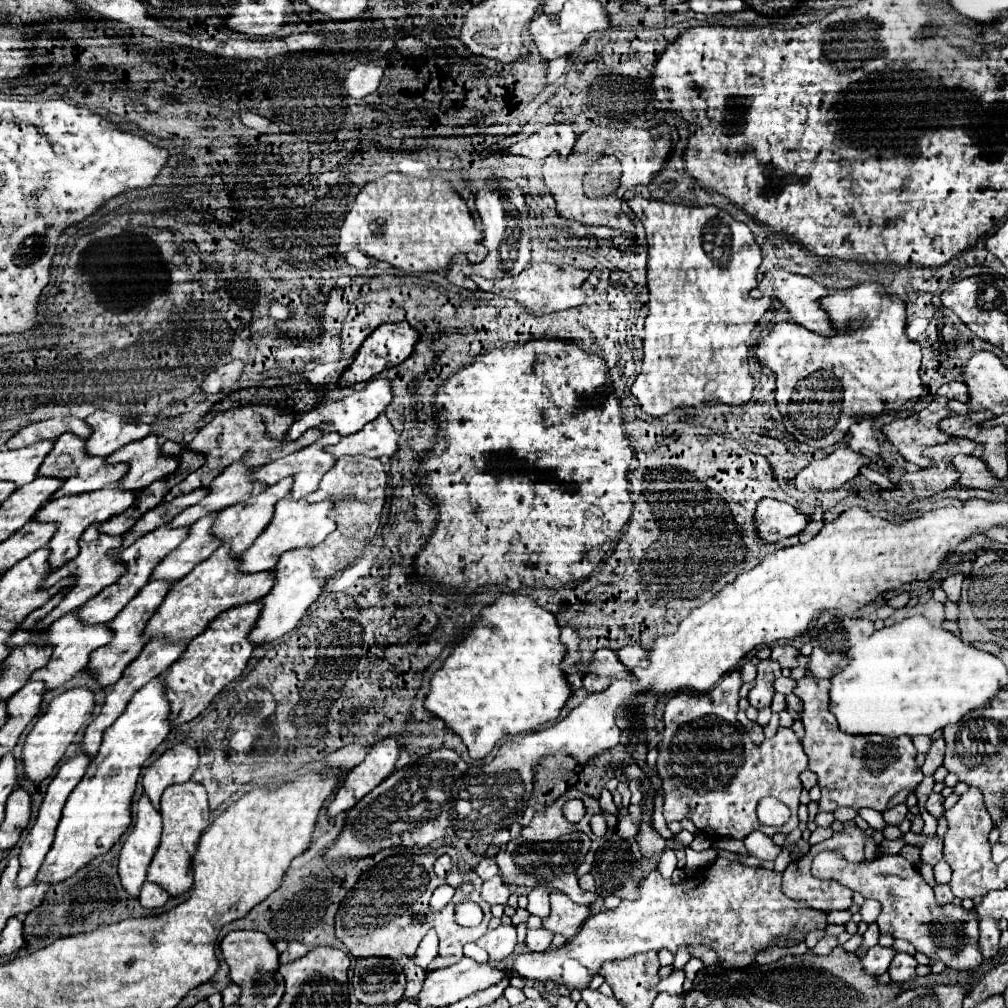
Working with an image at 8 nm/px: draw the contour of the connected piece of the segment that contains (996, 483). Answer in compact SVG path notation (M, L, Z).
M957 456L953 460L955 470L959 472L959 484L965 488L983 488L983 490L1003 490L1003 482L987 472L983 460L975 456Z

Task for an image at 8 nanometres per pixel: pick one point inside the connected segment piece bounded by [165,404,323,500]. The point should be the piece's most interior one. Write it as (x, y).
(256, 433)

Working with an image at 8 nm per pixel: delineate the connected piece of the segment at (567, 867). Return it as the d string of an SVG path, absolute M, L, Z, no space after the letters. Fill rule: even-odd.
M569 832L565 836L561 836L555 842L527 842L521 836L513 838L505 850L501 850L495 860L497 866L501 870L501 878L505 884L517 884L517 886L529 886L529 888L537 888L537 886L549 886L551 890L559 890L565 892L573 902L577 904L593 904L595 900L603 898L597 892L585 892L579 888L577 884L577 876L575 876L575 856L583 856L587 854L591 846L591 838L585 832Z

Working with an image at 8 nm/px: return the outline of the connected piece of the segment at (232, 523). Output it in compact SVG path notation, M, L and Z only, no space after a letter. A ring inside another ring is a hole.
M283 478L275 486L269 486L265 492L261 492L257 496L251 496L251 500L241 502L241 504L233 504L233 506L225 508L223 512L219 512L219 516L215 520L215 536L229 542L231 552L235 556L243 554L261 536L261 532L267 528L267 524L271 522L271 516L275 512L275 504L291 492L291 484L293 484L291 478Z

